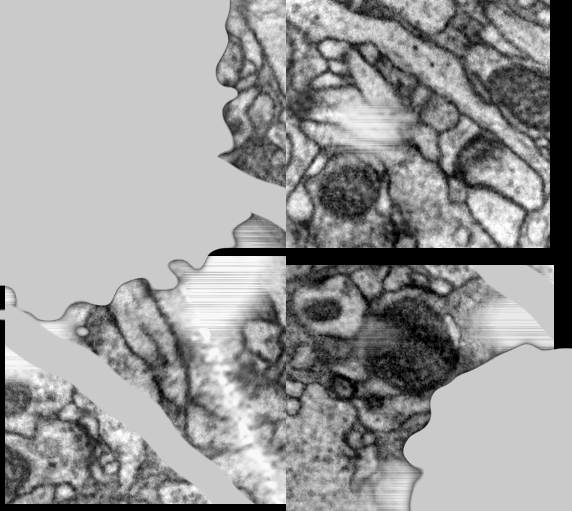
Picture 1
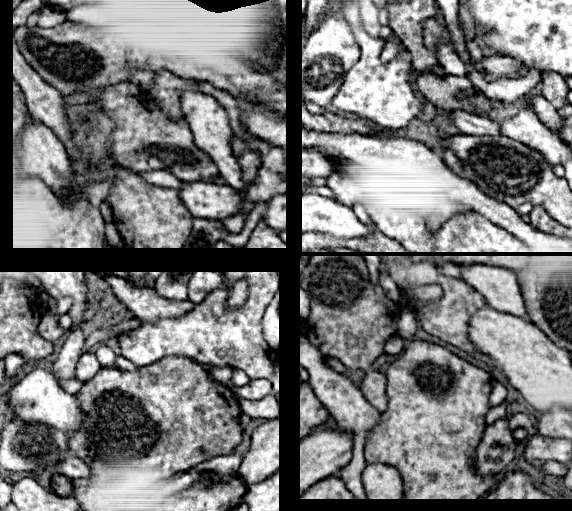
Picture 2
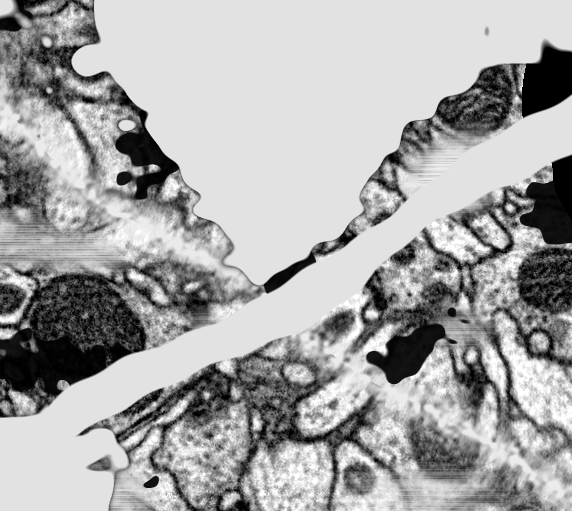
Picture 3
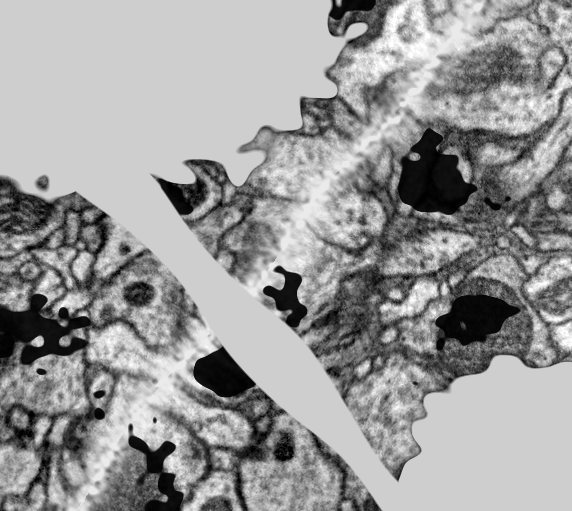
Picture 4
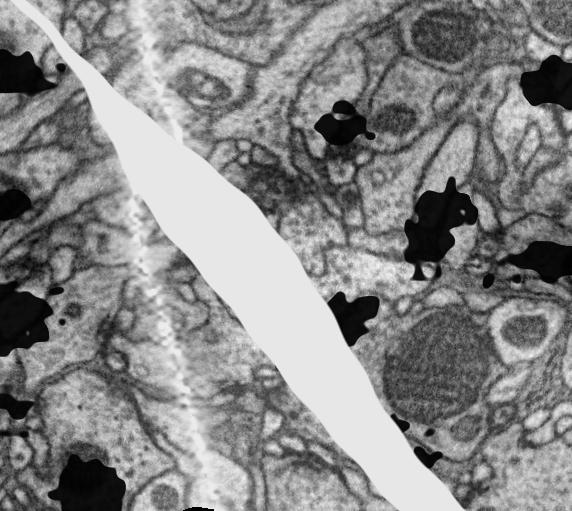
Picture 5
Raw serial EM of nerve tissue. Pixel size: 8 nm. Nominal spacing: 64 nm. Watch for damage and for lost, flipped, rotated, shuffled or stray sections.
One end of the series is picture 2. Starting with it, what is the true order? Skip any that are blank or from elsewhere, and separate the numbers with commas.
2, 1, 5, 3, 4

